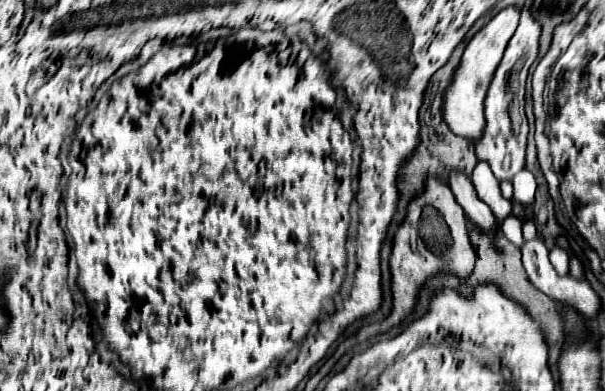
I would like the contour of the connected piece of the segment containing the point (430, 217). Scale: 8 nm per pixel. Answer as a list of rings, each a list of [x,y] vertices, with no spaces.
[[[427,178],[425,192],[409,204],[409,214],[395,232],[395,248],[391,258],[393,272],[393,312],[383,322],[385,328],[399,324],[417,304],[421,286],[437,274],[451,274],[457,280],[467,280],[475,268],[475,250],[471,250],[471,238],[467,238],[467,218],[463,208],[451,194],[447,182],[439,178]]]

